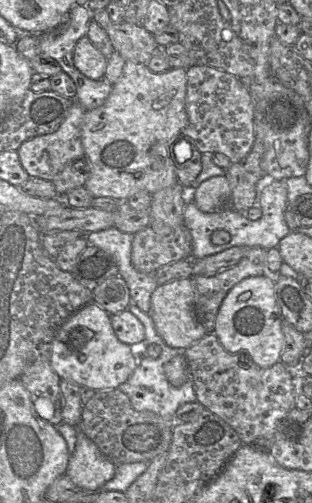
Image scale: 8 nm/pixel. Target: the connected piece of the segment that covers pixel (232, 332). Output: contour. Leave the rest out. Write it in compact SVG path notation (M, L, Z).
M279 274L249 277L237 283L226 295L218 310L214 334L226 351L240 354L261 368L280 361L284 336L281 311L276 300L273 278Z

